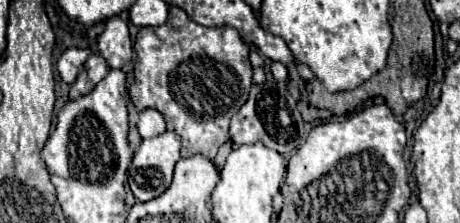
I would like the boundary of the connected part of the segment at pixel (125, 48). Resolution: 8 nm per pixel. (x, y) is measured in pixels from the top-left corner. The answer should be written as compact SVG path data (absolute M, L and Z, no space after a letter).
M120 17L106 21L106 31L98 37L96 53L104 57L108 71L124 69L132 59L132 41L128 33L128 23Z

